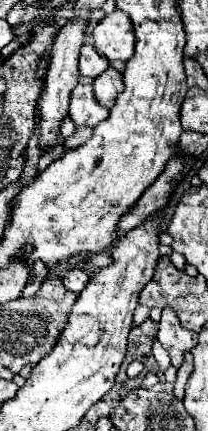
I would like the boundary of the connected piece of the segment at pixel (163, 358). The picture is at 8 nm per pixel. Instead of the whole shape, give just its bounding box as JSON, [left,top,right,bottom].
[152,338,171,381]

